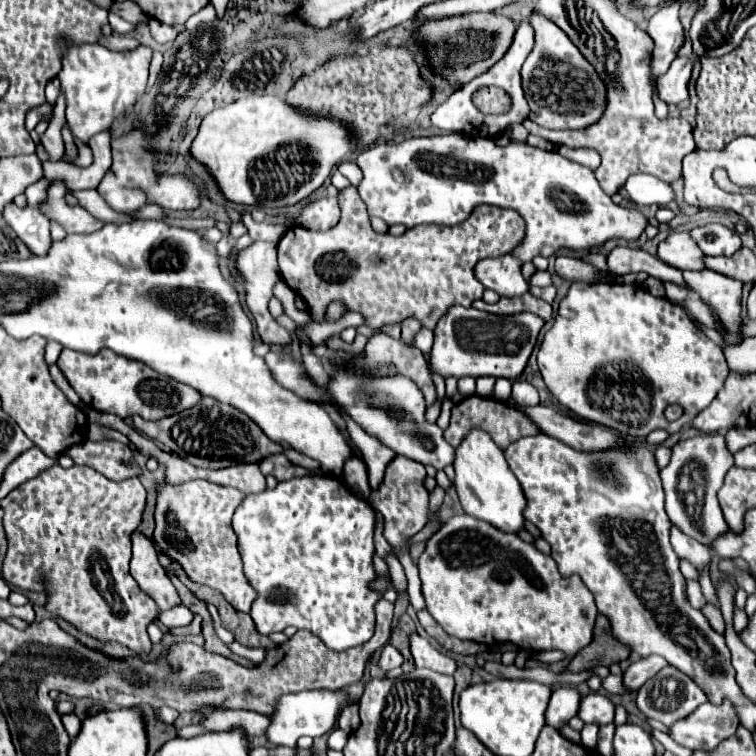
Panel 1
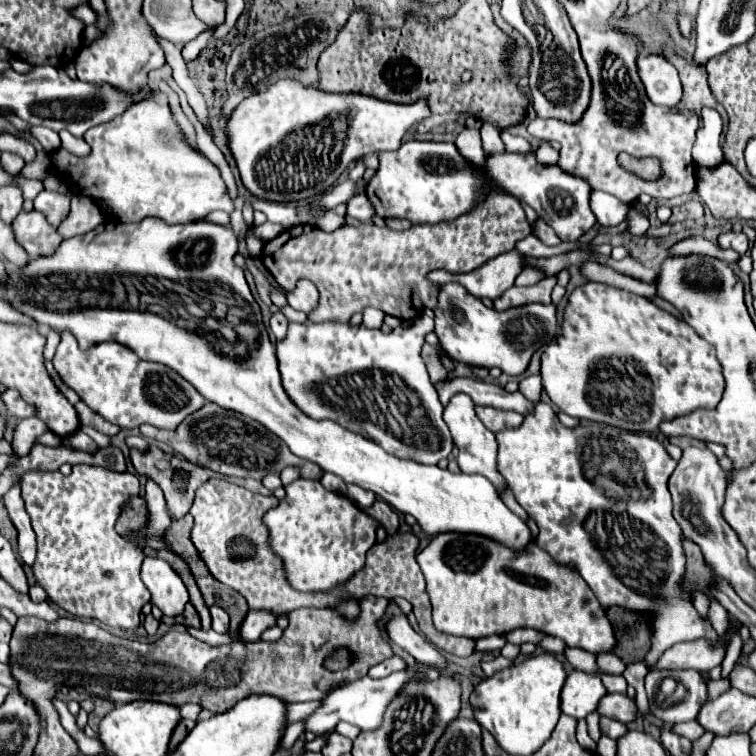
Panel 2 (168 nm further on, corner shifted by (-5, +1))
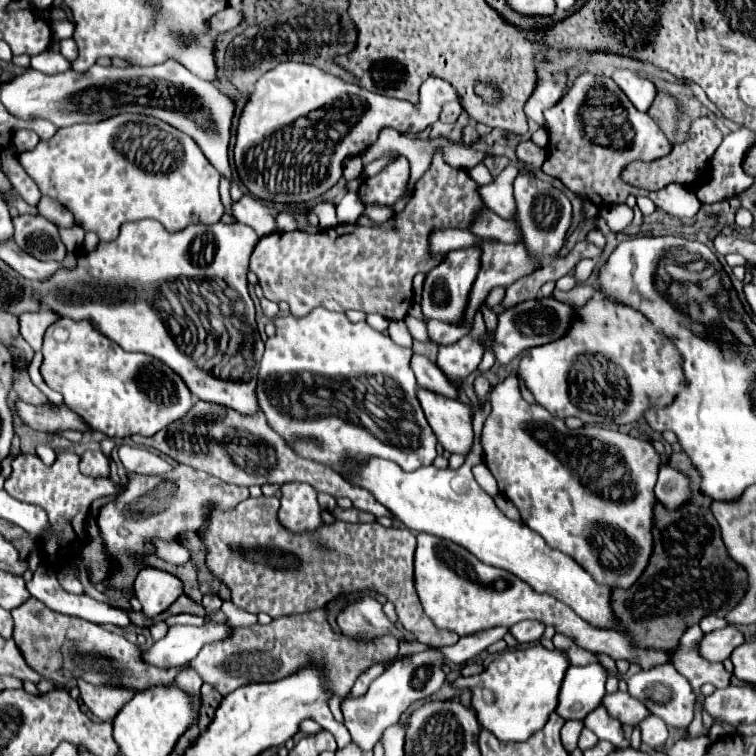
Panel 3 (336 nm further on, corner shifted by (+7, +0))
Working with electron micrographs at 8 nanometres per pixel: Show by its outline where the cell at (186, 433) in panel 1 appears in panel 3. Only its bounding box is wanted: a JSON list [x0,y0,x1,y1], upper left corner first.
[132,400,394,520]

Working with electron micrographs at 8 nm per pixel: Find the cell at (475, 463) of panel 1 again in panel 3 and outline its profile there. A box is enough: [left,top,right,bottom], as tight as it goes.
[416,388,474,456]

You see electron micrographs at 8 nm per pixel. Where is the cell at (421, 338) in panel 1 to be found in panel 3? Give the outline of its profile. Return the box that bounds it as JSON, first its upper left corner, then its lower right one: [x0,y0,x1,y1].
[256,308,438,478]

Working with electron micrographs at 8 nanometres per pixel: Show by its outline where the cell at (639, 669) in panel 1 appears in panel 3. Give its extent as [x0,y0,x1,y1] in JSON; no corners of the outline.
[702,626,744,662]

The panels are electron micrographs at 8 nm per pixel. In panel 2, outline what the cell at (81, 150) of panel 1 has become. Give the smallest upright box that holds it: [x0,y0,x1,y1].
[60,131,90,157]

